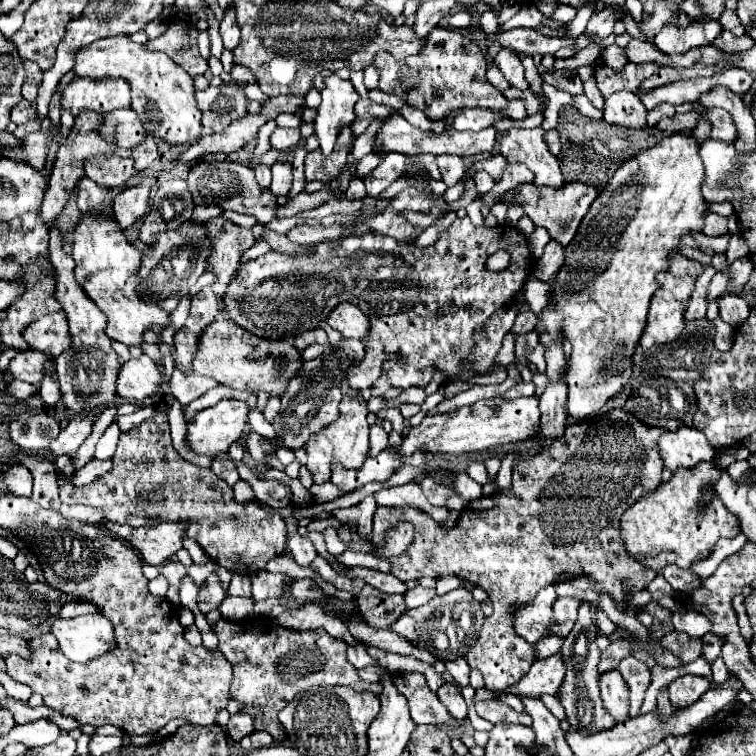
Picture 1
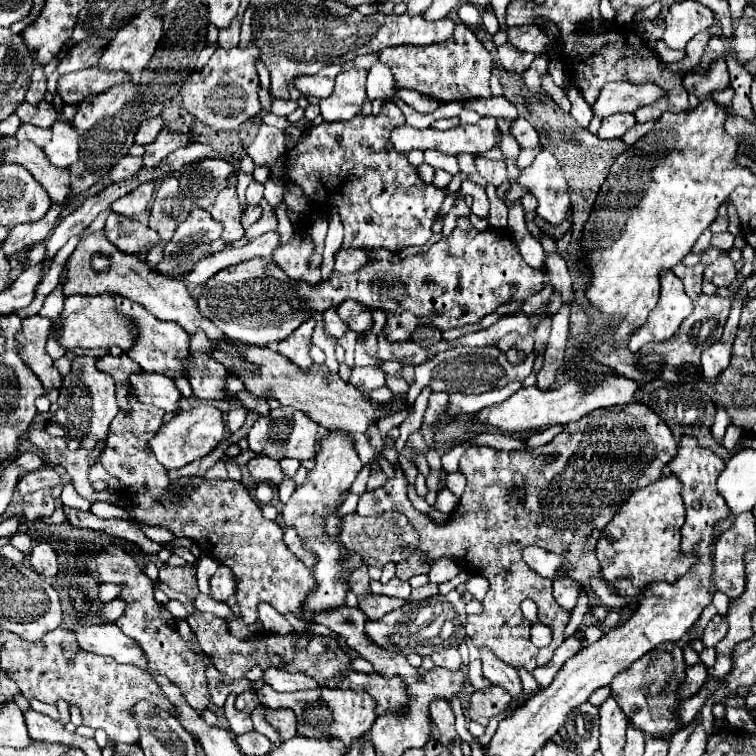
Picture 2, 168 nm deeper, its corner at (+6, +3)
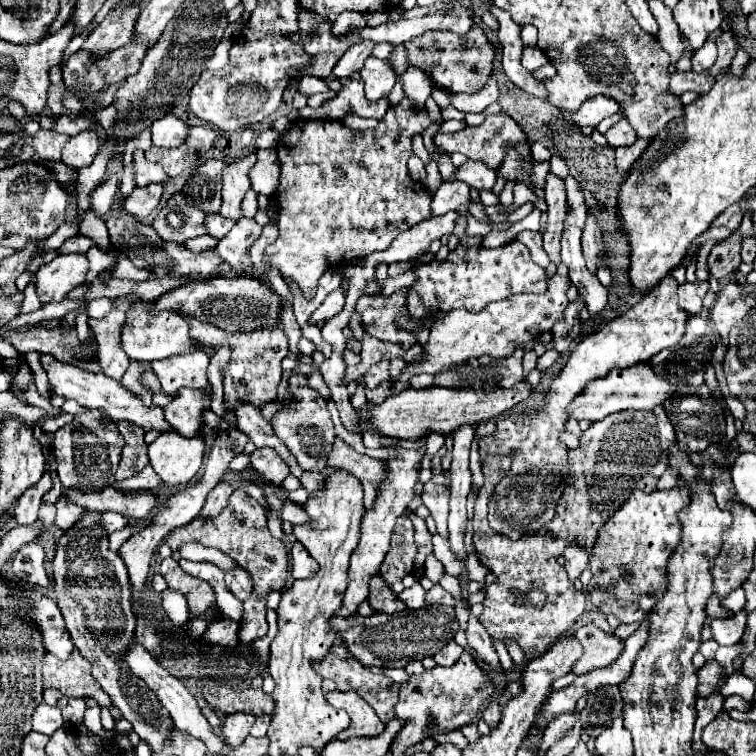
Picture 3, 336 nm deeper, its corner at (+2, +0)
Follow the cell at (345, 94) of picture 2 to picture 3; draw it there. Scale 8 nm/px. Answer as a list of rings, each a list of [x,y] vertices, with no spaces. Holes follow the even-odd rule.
[[[368,57],[358,73],[364,79],[364,93],[368,101],[378,101],[386,97],[396,83],[396,73],[392,71],[392,67],[376,57]]]

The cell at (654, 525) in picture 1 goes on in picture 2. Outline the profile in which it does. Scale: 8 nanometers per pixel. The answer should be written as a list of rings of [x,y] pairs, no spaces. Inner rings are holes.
[[[662,476],[654,484],[634,490],[598,538],[596,556],[602,566],[602,578],[610,582],[616,594],[628,604],[632,604],[650,582],[676,582],[676,578],[696,562],[694,554],[680,552],[680,528],[684,524],[681,490],[682,483],[676,476]]]

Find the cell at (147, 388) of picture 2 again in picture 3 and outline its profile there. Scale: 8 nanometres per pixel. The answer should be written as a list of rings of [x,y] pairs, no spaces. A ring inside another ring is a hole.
[[[180,389],[178,395],[172,397],[172,401],[162,407],[166,421],[182,433],[184,437],[194,437],[200,433],[202,427],[202,409],[210,405],[210,395],[204,397],[202,391],[194,389]]]

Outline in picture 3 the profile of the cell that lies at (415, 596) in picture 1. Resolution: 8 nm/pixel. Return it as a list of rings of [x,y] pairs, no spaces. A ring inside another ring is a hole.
[[[434,585],[428,593],[426,593],[426,603],[428,605],[454,605],[454,599],[448,591],[444,591],[440,585]]]

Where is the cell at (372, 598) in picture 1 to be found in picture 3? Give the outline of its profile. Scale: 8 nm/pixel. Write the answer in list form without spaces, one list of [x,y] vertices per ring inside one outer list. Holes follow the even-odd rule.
[[[374,575],[370,581],[370,593],[368,593],[368,603],[376,613],[400,613],[406,609],[406,605],[396,597],[394,591],[390,591],[388,583],[382,581],[380,575]]]

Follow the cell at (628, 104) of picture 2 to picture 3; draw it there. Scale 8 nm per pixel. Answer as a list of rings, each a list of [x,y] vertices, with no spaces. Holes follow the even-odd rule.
[[[598,95],[590,101],[586,101],[576,113],[562,113],[562,115],[564,115],[564,119],[568,119],[568,123],[572,123],[576,127],[582,127],[582,125],[596,127],[602,119],[616,115],[616,113],[624,113],[622,105],[614,97]]]

